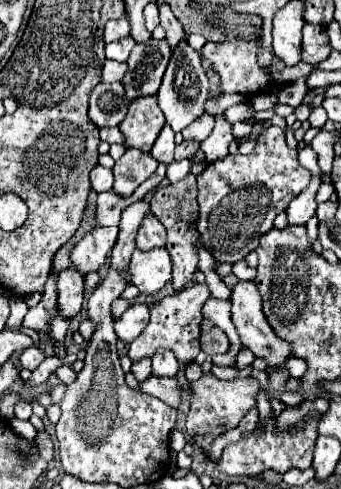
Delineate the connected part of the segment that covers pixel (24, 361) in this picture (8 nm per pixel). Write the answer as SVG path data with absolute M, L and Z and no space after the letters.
M29 347L29 349L25 349L25 351L19 355L19 365L25 367L25 369L29 369L29 371L35 371L43 359L45 359L45 355L43 355L41 349Z

